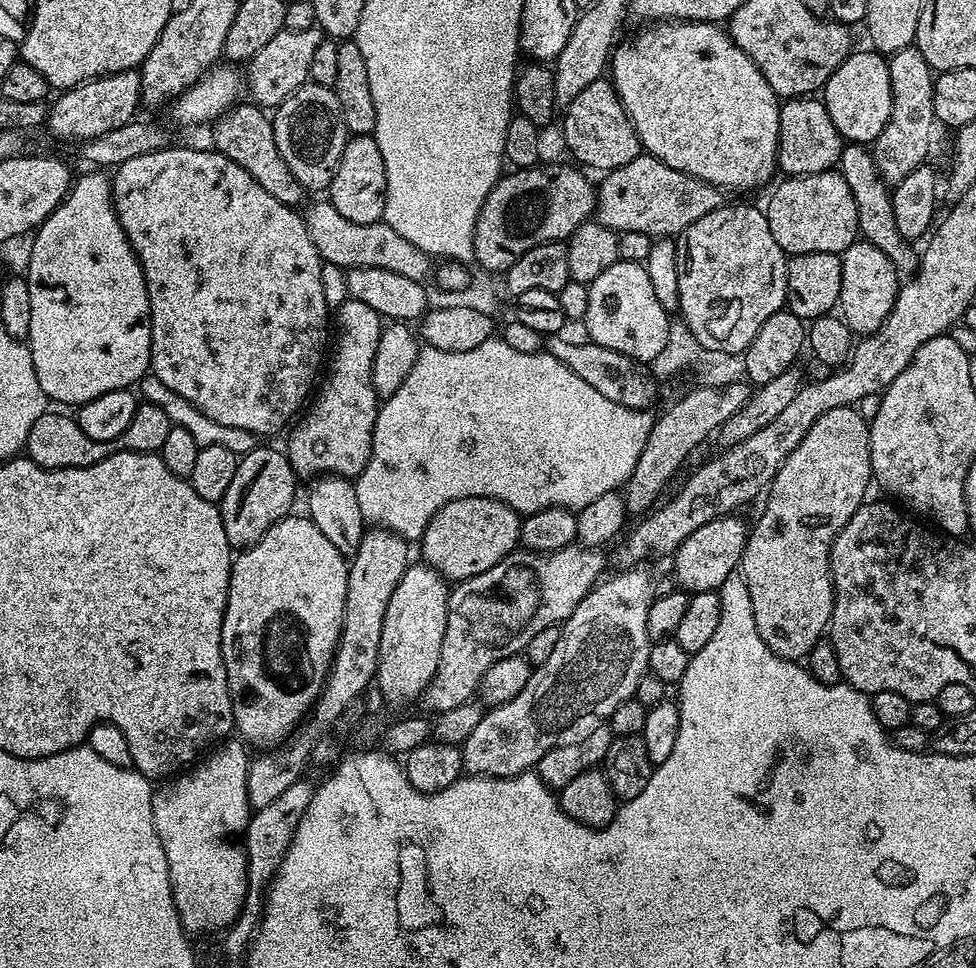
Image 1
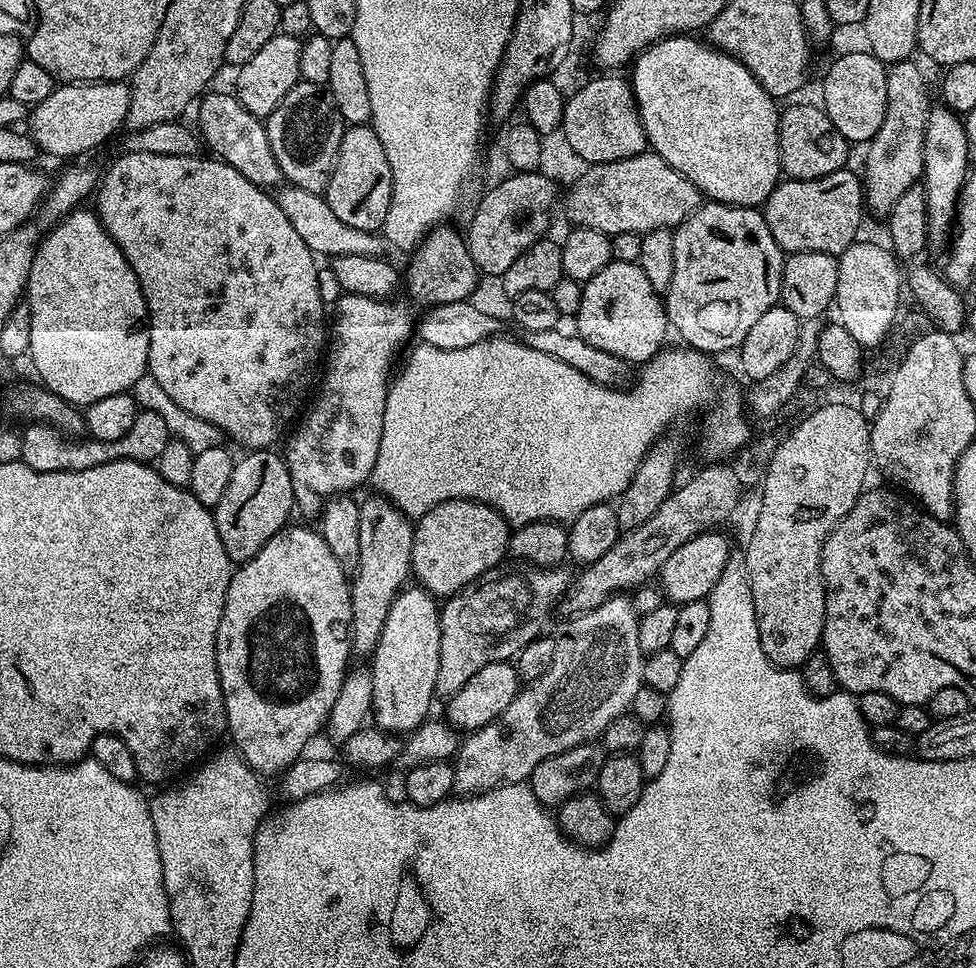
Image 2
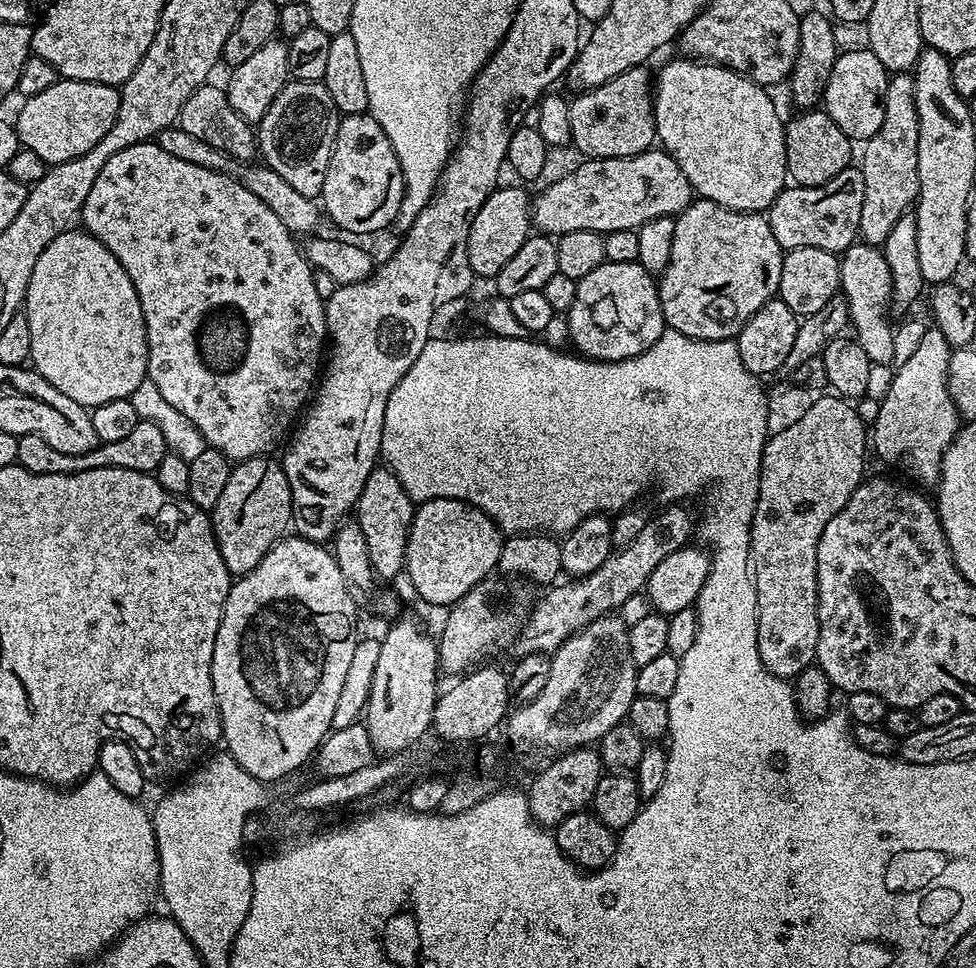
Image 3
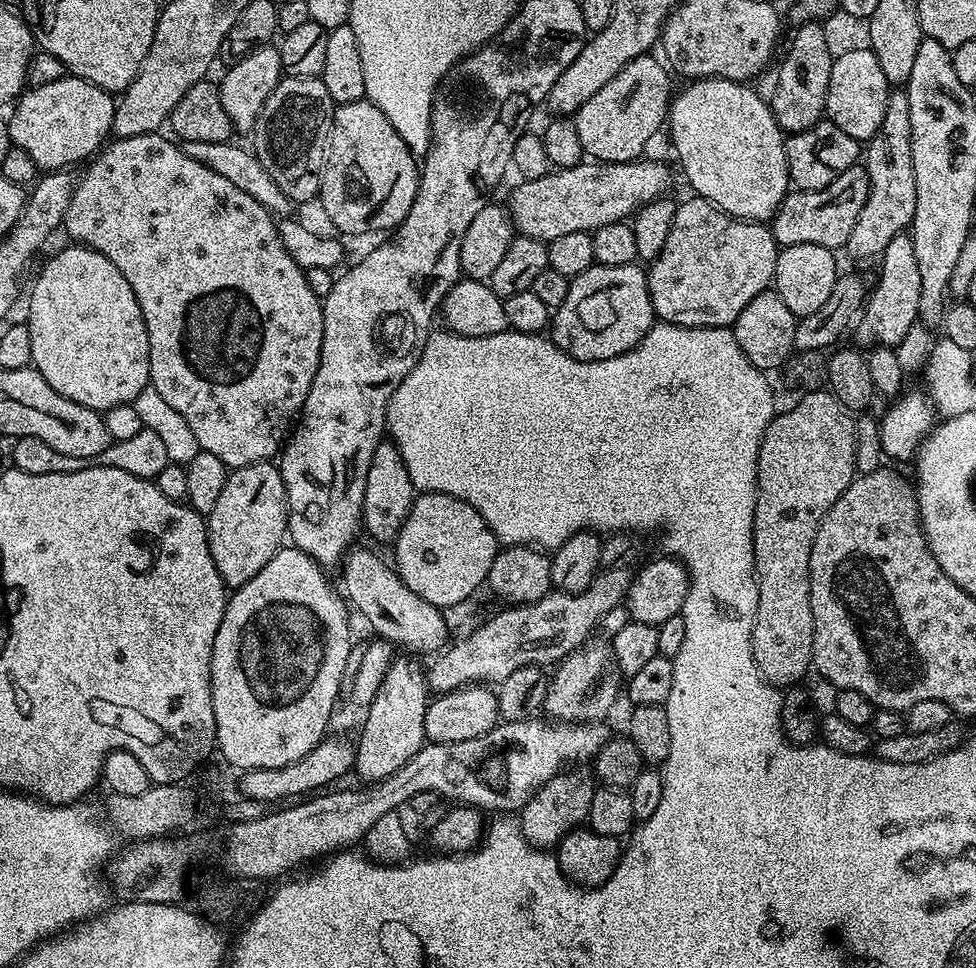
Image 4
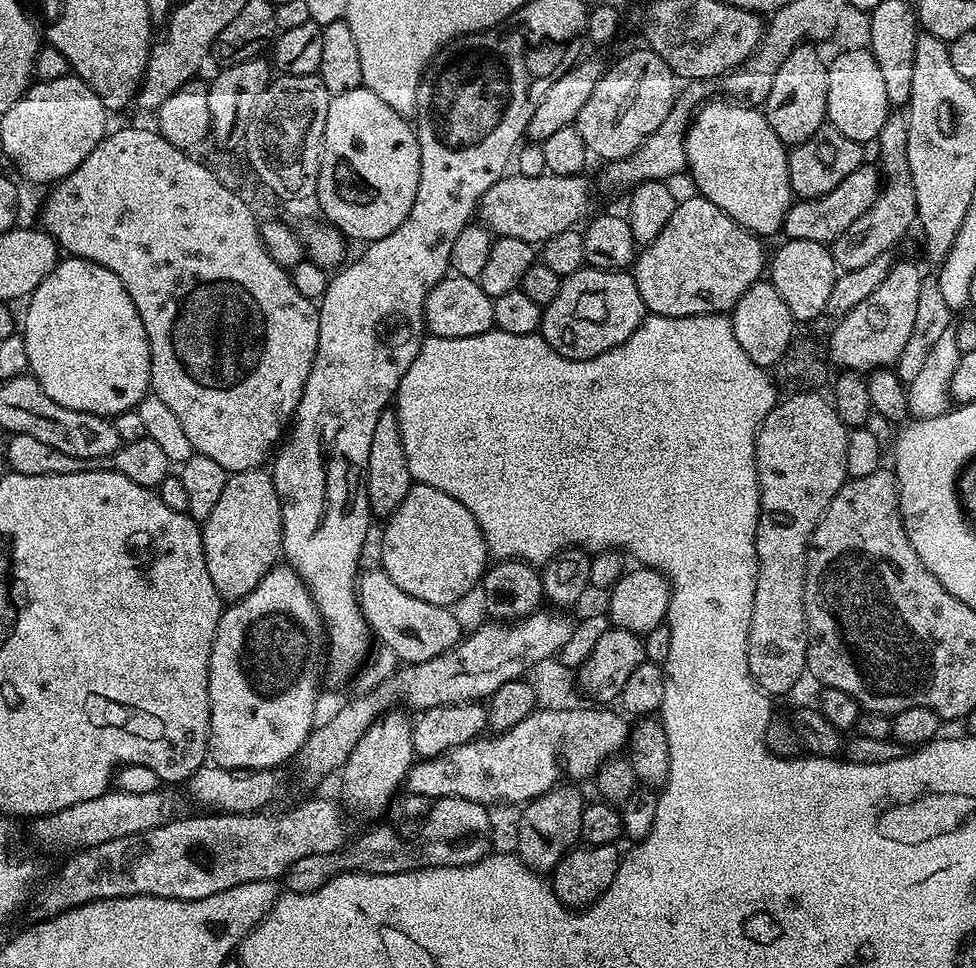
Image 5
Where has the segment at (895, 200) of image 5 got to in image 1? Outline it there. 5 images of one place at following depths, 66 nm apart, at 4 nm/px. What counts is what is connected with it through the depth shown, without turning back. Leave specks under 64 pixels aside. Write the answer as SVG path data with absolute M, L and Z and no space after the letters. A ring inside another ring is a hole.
M916 47L903 48L891 53L887 57L888 69L890 70L890 94L892 95L892 105L890 106L890 118L878 134L878 138L872 141L870 151L874 162L878 166L880 176L889 186L895 186L910 174L919 164L925 163L929 159L928 151L932 148L932 131L938 128L938 121L934 114L934 73L931 66L922 58L922 50Z

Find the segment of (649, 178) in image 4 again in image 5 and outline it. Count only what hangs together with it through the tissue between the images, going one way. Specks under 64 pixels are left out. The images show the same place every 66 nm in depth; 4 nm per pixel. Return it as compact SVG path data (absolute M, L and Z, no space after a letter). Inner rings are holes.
M505 175L504 179L490 186L490 190L486 190L486 194L480 199L479 219L496 236L522 238L522 242L527 244L543 245L545 240L554 238L554 234L562 234L562 230L577 227L581 223L579 220L583 221L589 215L592 192L584 179L583 175Z

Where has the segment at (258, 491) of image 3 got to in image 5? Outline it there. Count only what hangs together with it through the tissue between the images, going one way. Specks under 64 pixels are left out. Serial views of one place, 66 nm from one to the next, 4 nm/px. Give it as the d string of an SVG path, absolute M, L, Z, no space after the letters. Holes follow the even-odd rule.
M263 467L233 472L228 477L226 487L214 510L210 510L208 519L202 524L202 546L206 554L206 568L210 570L210 578L214 581L214 590L218 590L221 601L235 602L242 599L266 574L277 567L282 556L284 543L282 542L282 506L280 495L272 481L271 471Z

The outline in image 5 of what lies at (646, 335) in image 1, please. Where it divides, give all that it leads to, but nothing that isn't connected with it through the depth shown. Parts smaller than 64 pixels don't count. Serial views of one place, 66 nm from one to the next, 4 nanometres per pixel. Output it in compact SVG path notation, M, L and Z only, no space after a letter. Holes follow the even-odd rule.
M585 266L574 274L563 277L554 302L543 305L539 334L559 356L564 356L568 360L589 360L598 354L606 354L606 350L614 350L614 346L622 346L622 342L626 342L626 338L630 338L630 334L638 330L645 315L642 294L638 294L638 286L634 282L631 271L607 272L601 268Z

